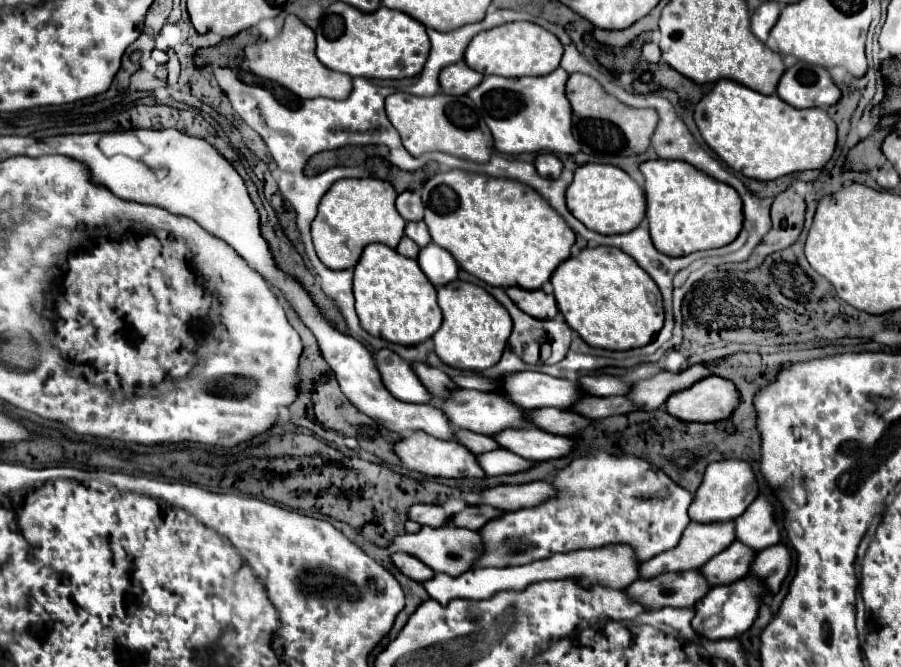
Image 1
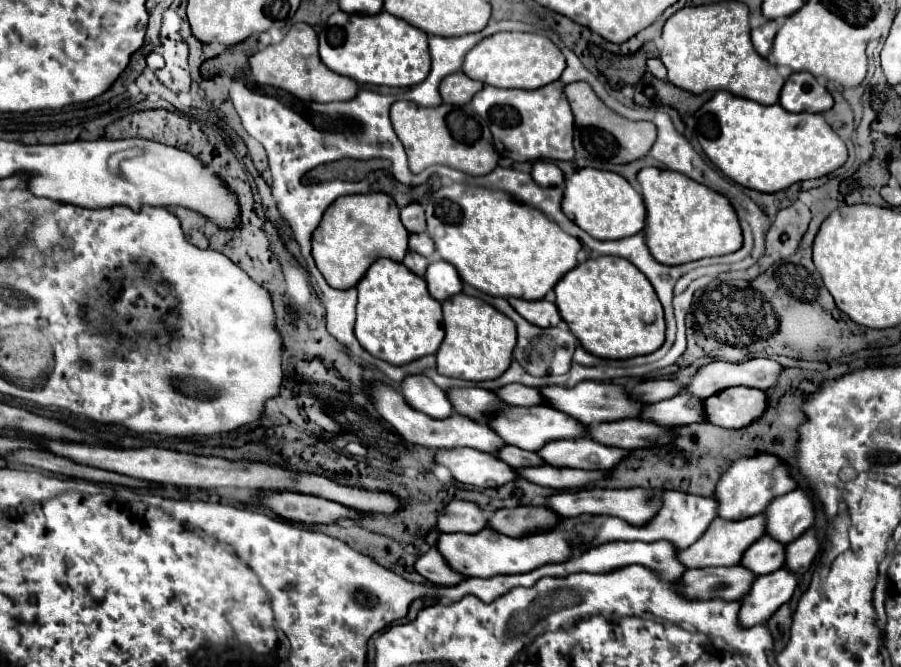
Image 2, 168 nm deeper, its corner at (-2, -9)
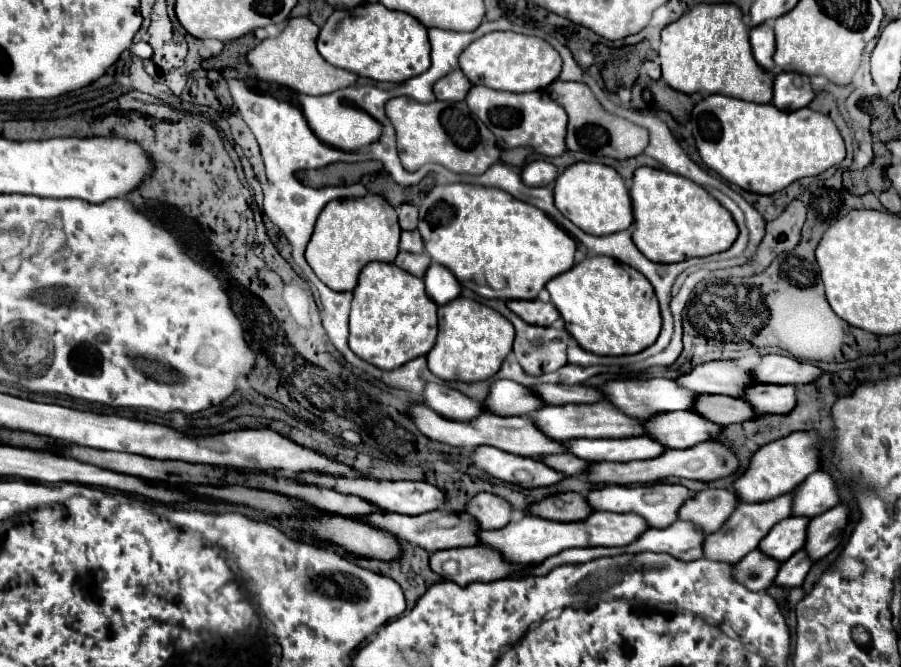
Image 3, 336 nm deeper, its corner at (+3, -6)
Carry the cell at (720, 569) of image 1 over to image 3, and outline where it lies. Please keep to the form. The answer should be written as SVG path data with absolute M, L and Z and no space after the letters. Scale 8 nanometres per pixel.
M792 516L788 520L782 520L760 542L760 548L764 548L766 552L772 552L772 556L784 562L804 546L808 524L810 524L810 518L804 518L804 516Z

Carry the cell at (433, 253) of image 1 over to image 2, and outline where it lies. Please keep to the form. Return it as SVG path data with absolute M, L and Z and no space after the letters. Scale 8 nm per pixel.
M443 259L429 263L429 267L425 271L425 281L427 281L429 293L437 301L449 299L451 295L459 293L463 287L463 283L457 275L457 269L451 263L445 263Z

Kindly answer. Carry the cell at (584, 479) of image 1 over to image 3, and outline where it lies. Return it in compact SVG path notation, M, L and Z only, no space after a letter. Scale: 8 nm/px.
M708 488L688 500L680 510L680 520L690 520L704 532L716 532L724 526L730 514L736 510L740 498L734 490Z

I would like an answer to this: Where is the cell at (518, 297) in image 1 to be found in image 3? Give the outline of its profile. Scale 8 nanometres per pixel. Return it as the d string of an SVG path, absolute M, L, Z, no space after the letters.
M508 300L508 308L526 320L528 324L540 324L540 326L552 326L554 320L558 320L558 310L550 302L540 300Z

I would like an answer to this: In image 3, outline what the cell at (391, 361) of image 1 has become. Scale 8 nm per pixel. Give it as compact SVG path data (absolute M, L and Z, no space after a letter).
M428 384L424 398L430 408L434 408L440 416L446 416L448 420L470 422L478 418L482 412L486 412L482 402L468 398L460 390L450 388L446 384Z

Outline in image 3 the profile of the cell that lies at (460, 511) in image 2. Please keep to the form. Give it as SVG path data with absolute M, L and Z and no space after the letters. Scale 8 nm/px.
M478 494L468 502L466 512L472 512L484 530L504 528L512 516L512 504L496 494Z

